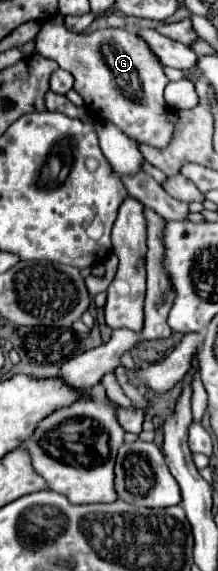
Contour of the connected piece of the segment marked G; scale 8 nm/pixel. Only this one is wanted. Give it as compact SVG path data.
M53 16L41 24L35 38L35 50L73 74L75 90L93 118L113 122L137 142L157 148L165 148L169 144L173 124L165 118L163 98L163 90L169 80L163 74L159 60L139 36L119 28L101 28L89 36L81 36L65 28L63 16Z

